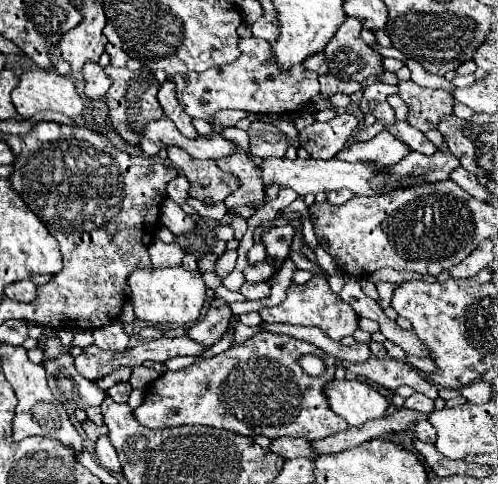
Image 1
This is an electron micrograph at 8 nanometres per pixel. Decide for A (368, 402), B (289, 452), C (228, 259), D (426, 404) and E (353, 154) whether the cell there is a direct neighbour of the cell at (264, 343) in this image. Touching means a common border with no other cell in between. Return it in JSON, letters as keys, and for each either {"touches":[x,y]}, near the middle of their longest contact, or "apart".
{"A":{"touches":[331,406]},"B":{"touches":[293,437]},"C":"apart","D":{"touches":[424,395]},"E":"apart"}

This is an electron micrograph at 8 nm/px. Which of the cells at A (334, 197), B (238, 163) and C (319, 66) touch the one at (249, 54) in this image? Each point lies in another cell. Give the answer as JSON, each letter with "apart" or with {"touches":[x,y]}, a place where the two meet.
{"A":"apart","B":"apart","C":{"touches":[309,70]}}

